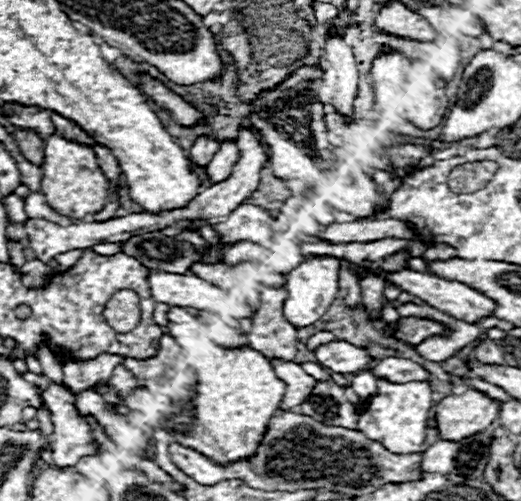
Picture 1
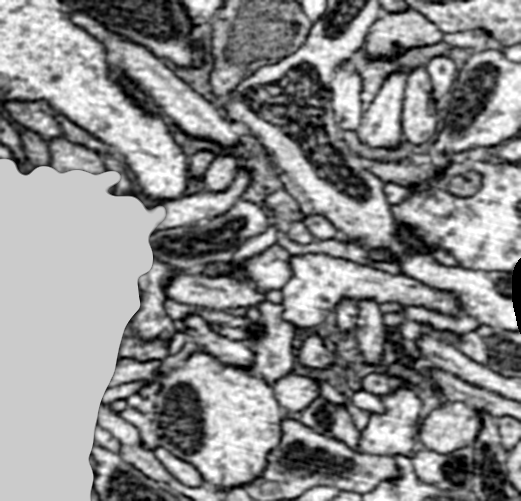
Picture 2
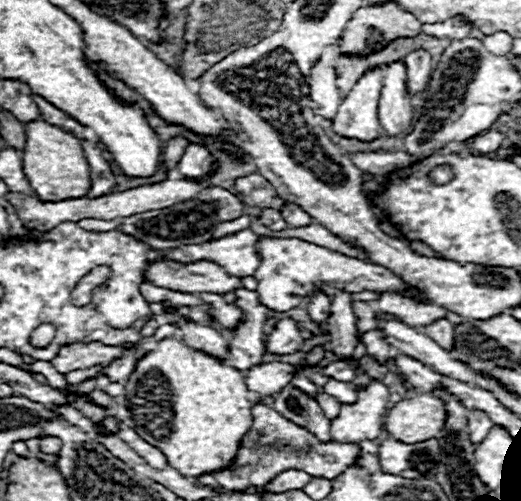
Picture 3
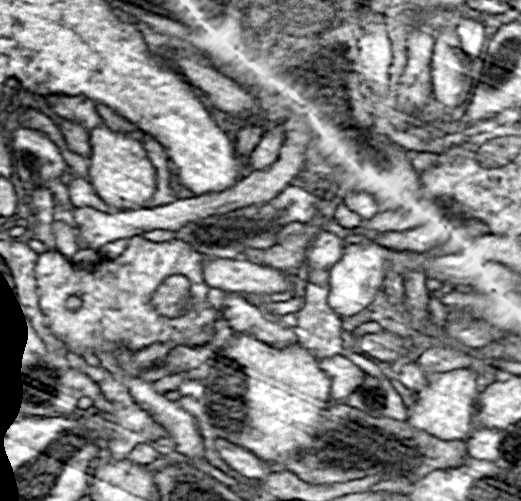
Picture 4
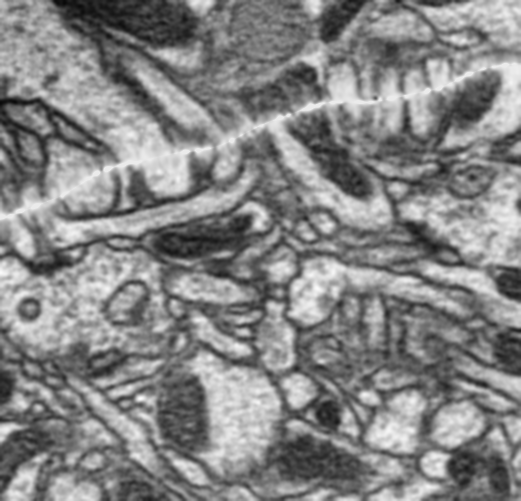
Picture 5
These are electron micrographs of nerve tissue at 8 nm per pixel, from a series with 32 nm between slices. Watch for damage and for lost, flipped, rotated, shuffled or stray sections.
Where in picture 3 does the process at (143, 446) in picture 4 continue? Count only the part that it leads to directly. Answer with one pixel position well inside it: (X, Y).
(51, 446)

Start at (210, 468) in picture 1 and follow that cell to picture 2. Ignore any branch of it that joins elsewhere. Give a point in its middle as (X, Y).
(187, 476)

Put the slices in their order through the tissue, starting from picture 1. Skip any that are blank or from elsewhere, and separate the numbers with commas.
1, 4, 5, 2, 3

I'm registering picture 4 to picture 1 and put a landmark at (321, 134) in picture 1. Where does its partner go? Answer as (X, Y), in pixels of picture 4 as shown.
(355, 102)

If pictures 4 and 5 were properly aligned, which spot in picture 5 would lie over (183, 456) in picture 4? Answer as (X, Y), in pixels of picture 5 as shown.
(135, 464)

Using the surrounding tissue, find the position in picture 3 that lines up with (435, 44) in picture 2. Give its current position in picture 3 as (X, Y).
(414, 32)

